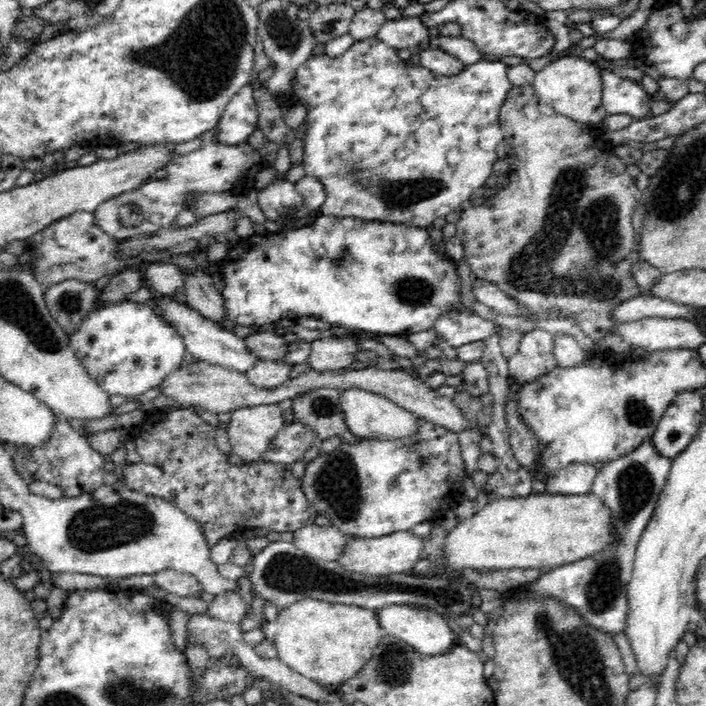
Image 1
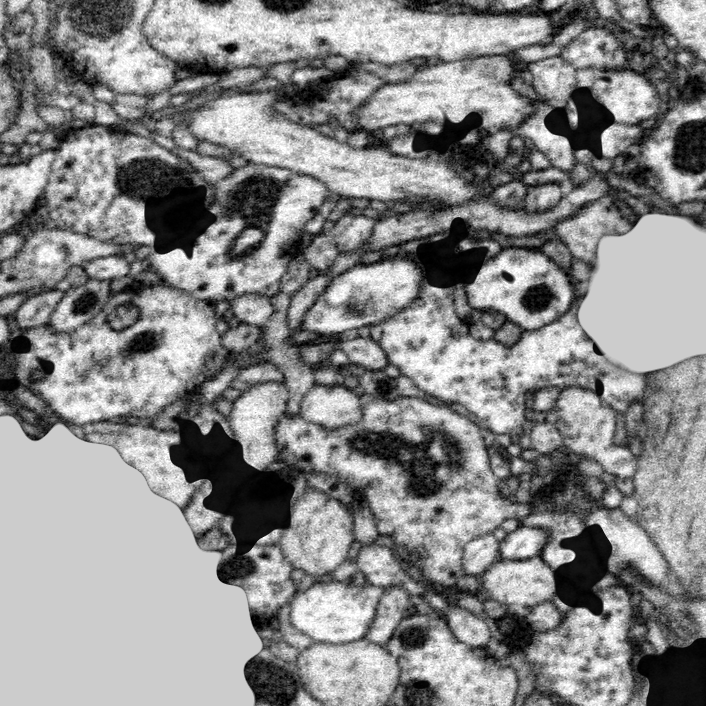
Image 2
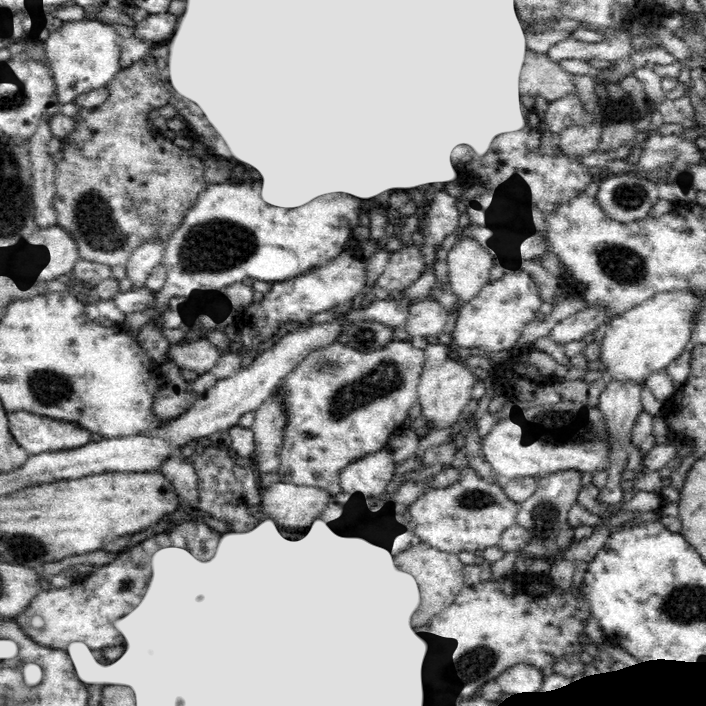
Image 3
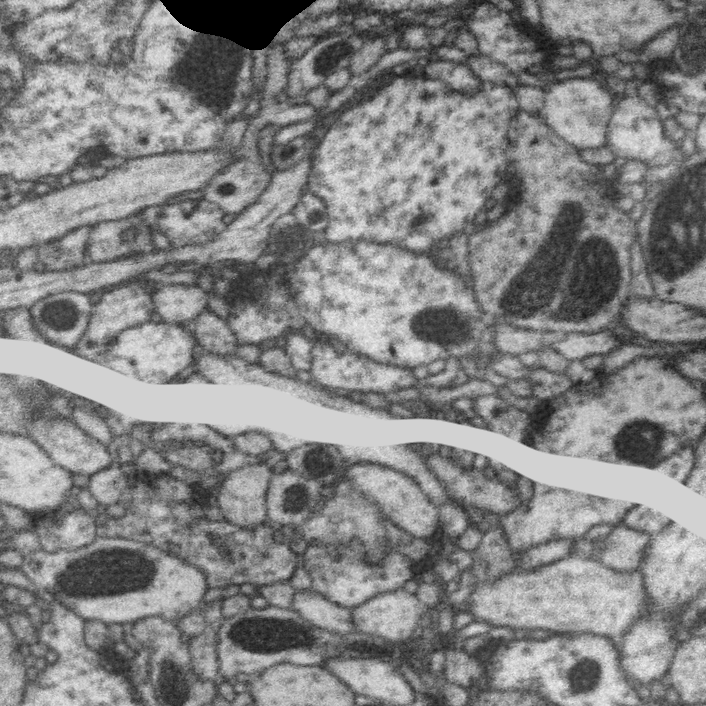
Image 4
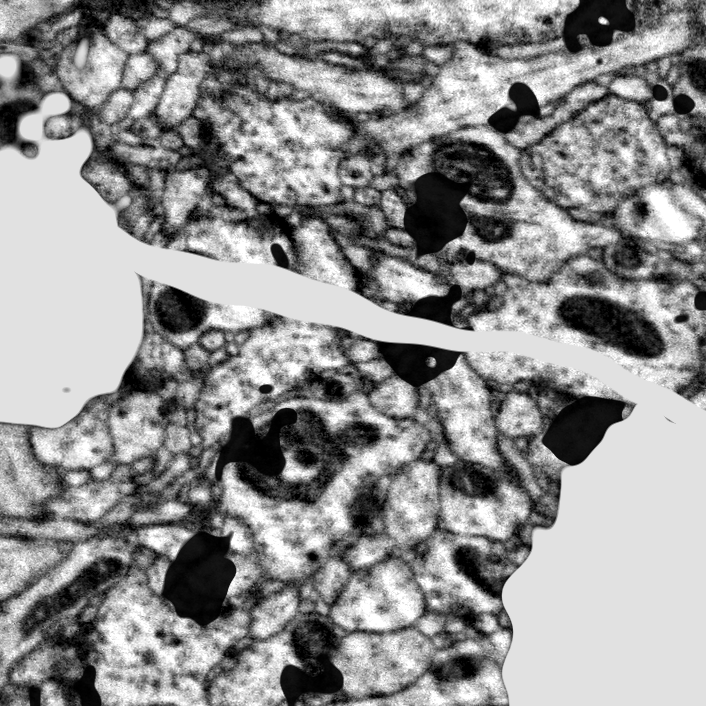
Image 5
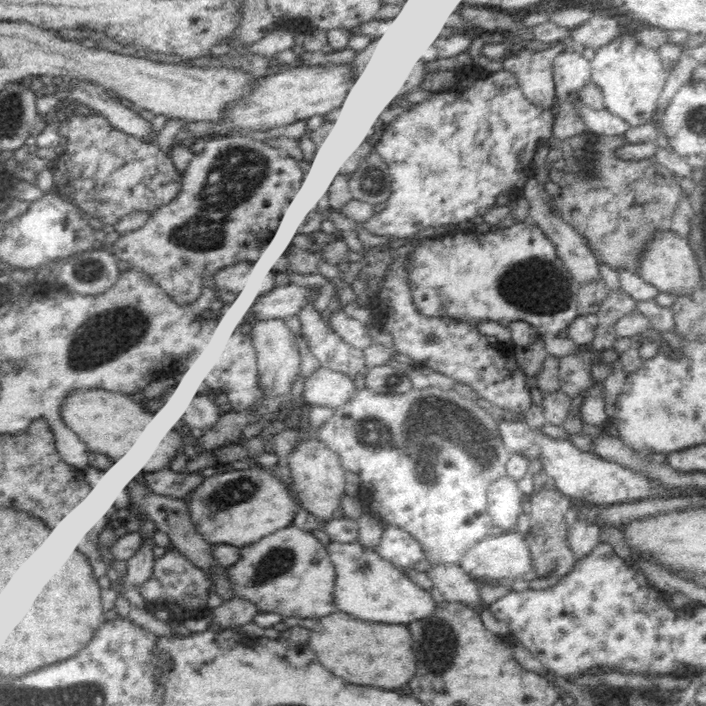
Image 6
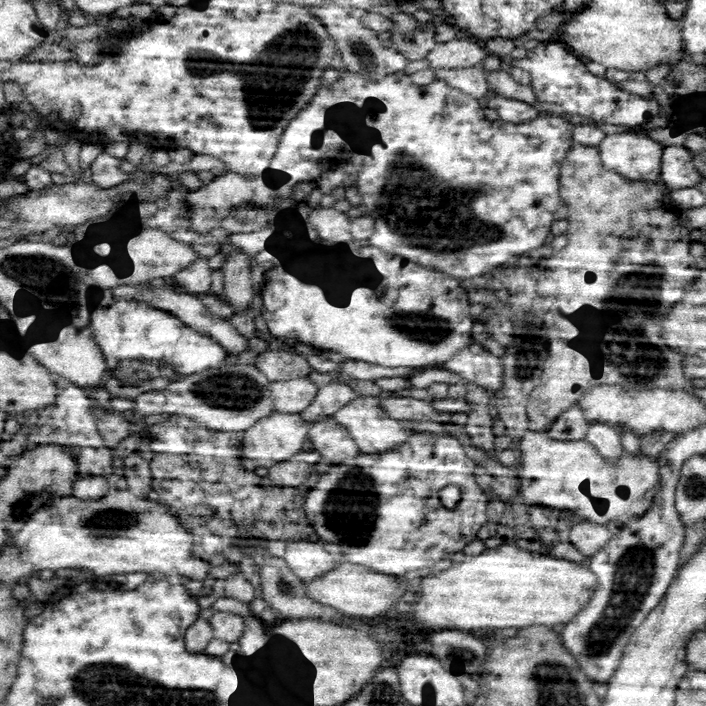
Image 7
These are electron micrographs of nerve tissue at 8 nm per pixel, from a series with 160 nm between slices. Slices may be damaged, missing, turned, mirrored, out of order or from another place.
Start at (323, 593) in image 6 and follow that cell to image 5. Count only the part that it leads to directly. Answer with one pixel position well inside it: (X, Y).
(457, 575)

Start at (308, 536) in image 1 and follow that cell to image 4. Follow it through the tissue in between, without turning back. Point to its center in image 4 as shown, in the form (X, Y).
(319, 611)

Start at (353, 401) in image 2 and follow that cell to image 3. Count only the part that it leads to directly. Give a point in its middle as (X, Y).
(426, 319)

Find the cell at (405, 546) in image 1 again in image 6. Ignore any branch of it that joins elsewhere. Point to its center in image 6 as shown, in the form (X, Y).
(497, 557)

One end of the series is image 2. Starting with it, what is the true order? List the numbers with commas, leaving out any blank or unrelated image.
2, 5, 6, 3, 4, 1, 7

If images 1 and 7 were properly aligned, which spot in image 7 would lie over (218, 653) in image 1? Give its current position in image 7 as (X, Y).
(207, 666)

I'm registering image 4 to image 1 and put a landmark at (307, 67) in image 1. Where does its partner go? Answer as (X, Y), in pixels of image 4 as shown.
(310, 93)

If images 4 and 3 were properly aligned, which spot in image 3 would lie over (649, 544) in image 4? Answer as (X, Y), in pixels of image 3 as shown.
(50, 457)

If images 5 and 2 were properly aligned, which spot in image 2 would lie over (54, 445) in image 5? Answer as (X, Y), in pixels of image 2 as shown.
(660, 433)

